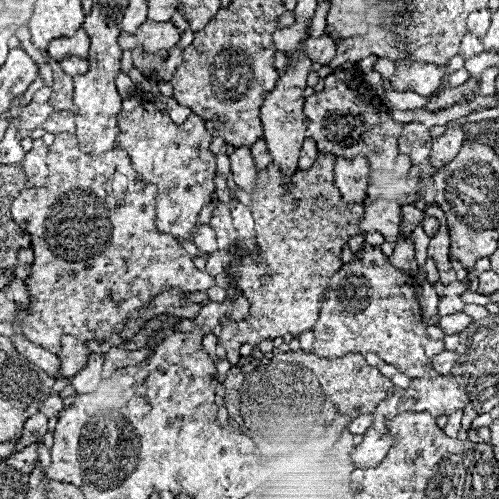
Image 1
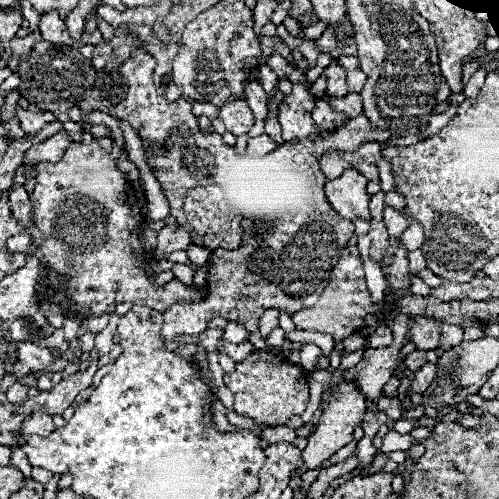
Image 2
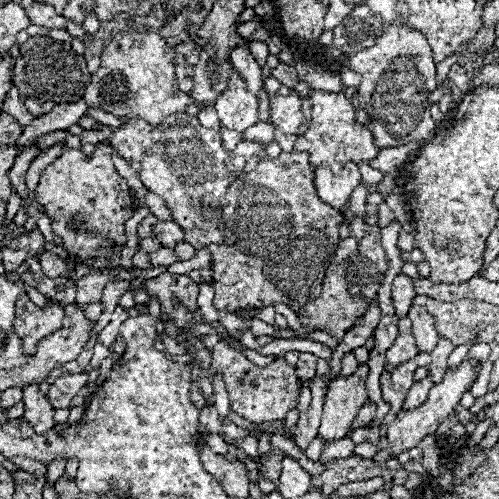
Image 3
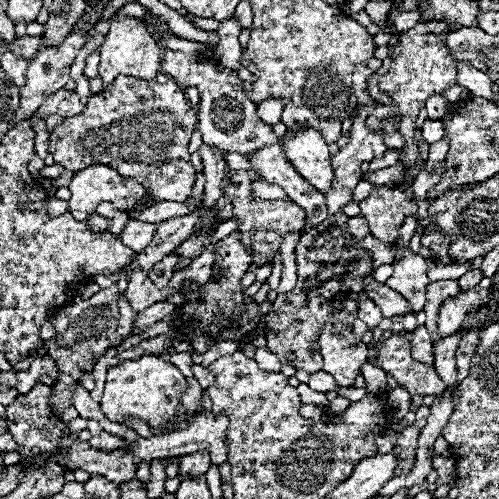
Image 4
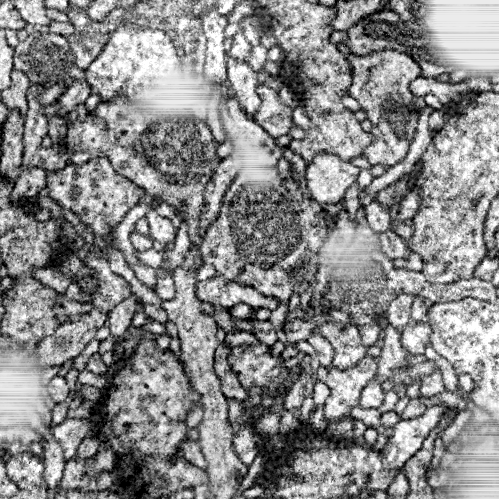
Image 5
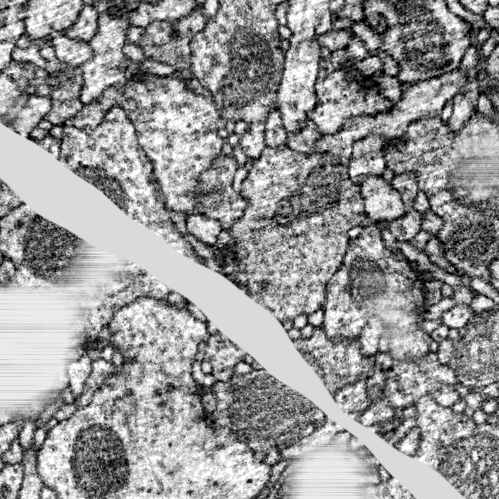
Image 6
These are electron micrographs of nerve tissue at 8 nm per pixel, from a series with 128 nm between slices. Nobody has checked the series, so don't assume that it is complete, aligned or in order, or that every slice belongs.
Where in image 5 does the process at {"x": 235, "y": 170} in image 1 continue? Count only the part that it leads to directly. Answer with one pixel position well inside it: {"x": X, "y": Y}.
{"x": 243, "y": 79}

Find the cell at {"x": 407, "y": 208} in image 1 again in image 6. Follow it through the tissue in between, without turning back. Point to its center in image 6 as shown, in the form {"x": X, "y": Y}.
{"x": 404, "y": 230}

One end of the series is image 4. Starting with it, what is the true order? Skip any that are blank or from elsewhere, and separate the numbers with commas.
4, 5, 3, 2, 6, 1

